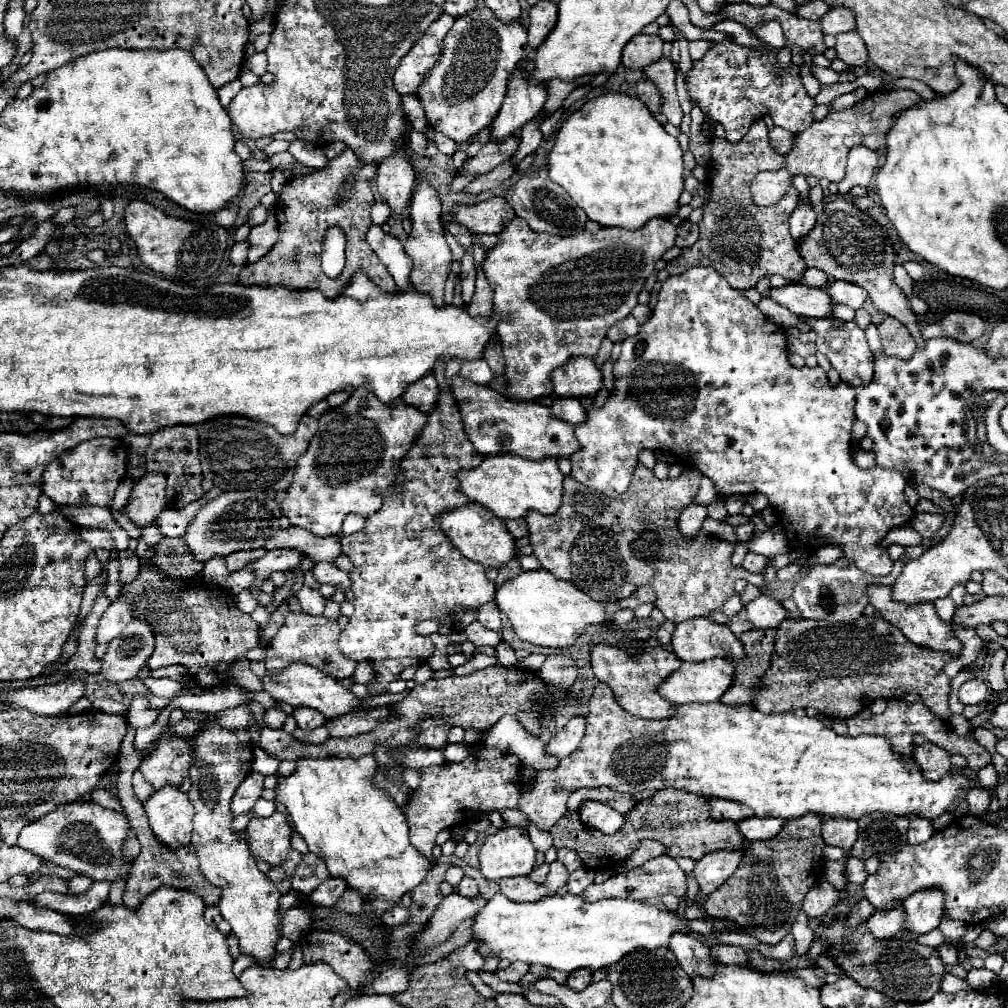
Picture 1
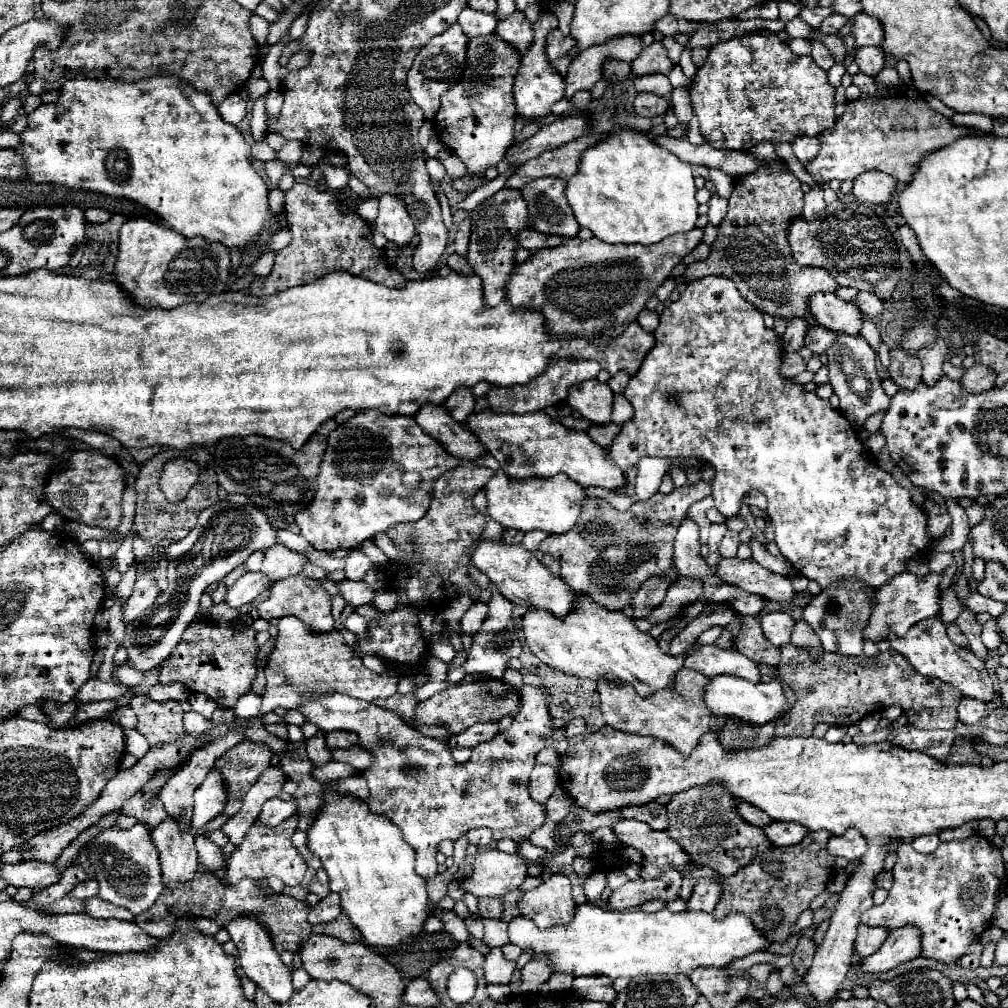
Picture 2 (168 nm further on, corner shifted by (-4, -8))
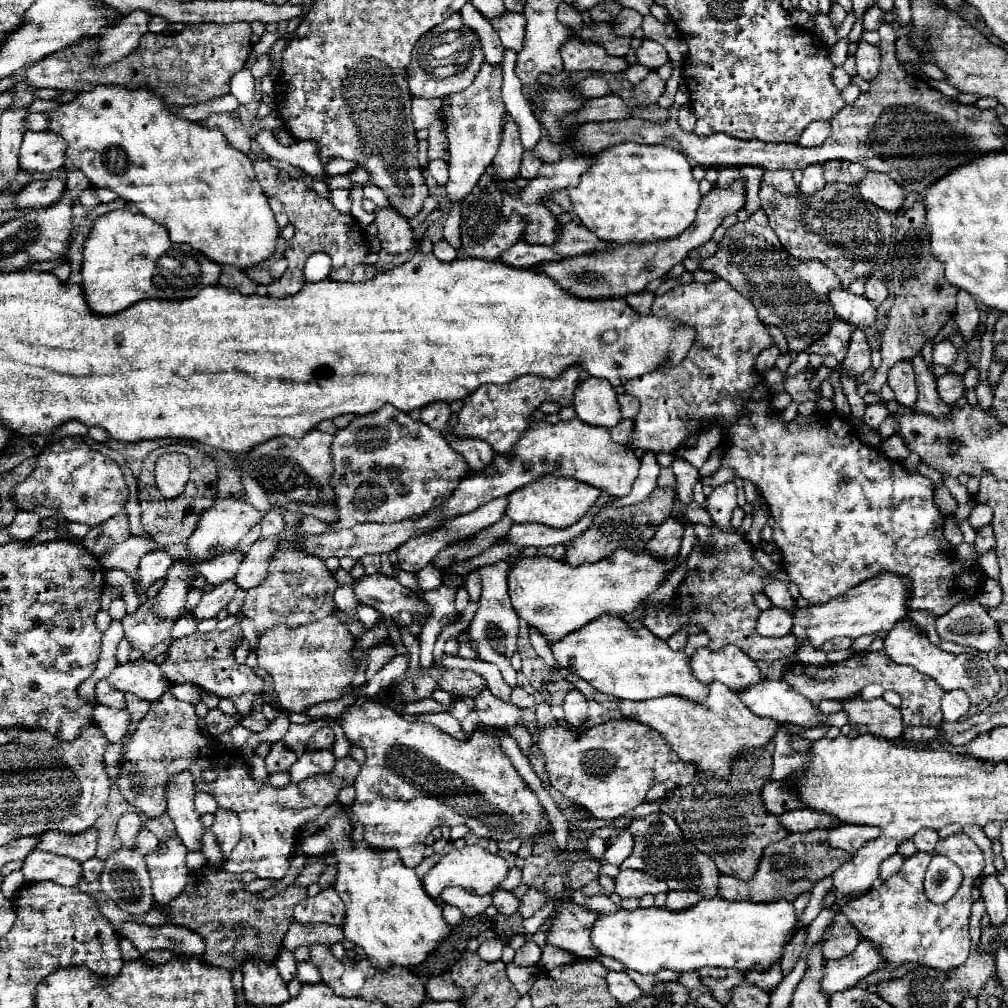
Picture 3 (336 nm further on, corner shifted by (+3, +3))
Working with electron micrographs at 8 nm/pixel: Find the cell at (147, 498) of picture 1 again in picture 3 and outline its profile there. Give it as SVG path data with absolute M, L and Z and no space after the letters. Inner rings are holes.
M168 453L156 461L156 485L166 499L178 497L188 481L190 461L186 455Z

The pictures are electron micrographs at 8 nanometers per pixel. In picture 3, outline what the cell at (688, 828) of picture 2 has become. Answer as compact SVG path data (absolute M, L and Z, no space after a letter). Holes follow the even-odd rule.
M770 745L770 749L762 749L762 751L754 751L754 753L746 753L746 755L738 757L738 761L734 761L732 779L728 783L718 781L718 779L696 777L694 783L674 789L660 803L660 811L674 817L674 821L678 823L682 833L688 837L688 841L698 851L712 857L722 875L734 875L736 879L750 881L752 875L758 869L758 863L760 863L760 857L762 857L764 849L770 843L776 843L776 841L780 841L780 839L784 839L788 835L788 831L784 831L784 827L780 825L780 817L768 813L766 807L764 807L764 801L760 797L762 787L766 785L766 781L770 781L770 775L772 775L772 759L760 759L760 757L772 757L772 751L774 751L774 745Z

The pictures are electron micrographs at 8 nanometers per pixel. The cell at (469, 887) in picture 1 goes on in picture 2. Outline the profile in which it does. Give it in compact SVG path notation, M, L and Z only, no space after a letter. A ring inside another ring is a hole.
M479 898L481 918L501 918L503 902L499 898Z

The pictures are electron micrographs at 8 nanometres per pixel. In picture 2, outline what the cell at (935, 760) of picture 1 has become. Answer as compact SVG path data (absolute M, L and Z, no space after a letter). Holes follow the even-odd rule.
M907 724L891 734L891 742L905 750L925 752L927 756L945 762L957 736L957 730L917 730Z

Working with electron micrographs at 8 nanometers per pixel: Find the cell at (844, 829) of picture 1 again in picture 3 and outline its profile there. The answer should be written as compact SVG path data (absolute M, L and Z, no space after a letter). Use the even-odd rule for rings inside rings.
M842 823L842 825L828 831L828 841L830 841L830 845L834 845L838 849L844 849L848 853L856 853L864 843L876 839L878 835L880 835L878 827Z

